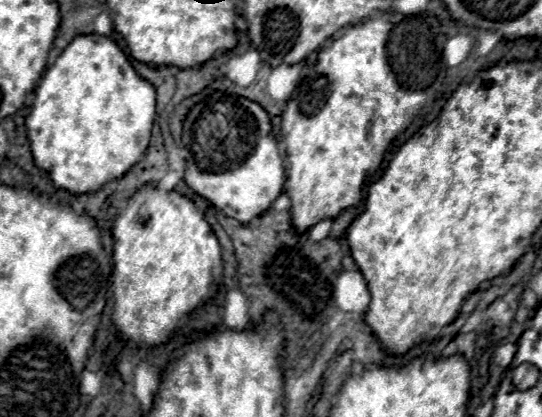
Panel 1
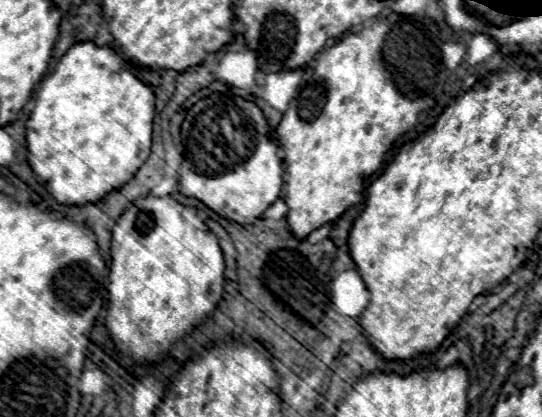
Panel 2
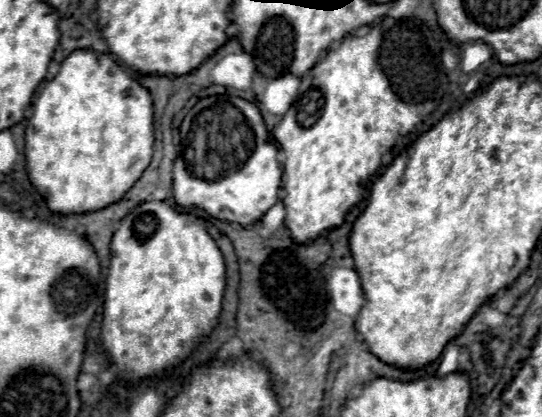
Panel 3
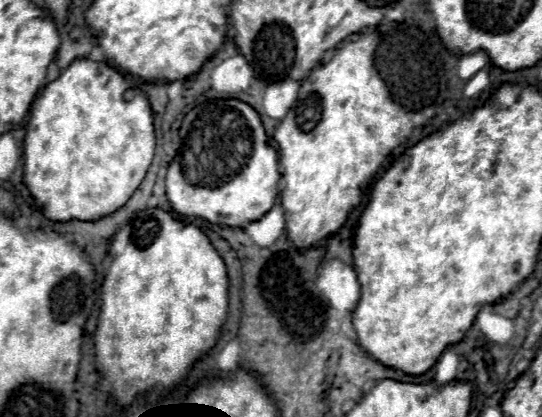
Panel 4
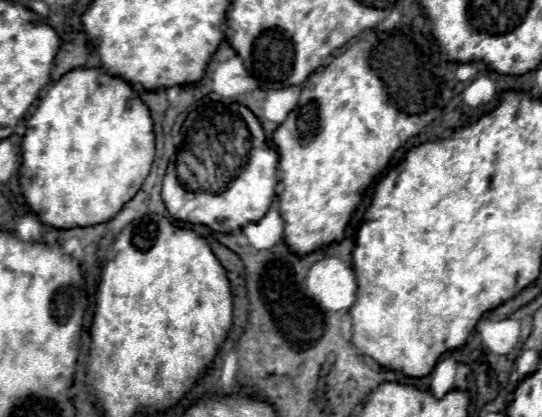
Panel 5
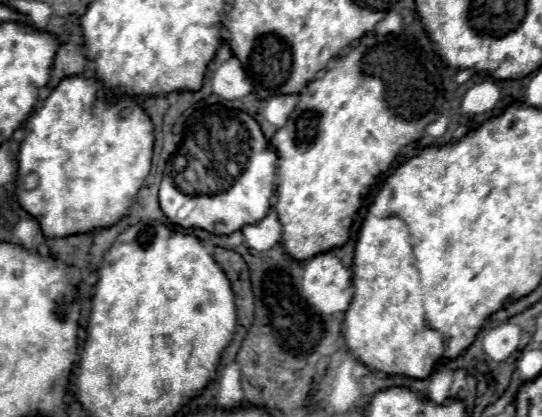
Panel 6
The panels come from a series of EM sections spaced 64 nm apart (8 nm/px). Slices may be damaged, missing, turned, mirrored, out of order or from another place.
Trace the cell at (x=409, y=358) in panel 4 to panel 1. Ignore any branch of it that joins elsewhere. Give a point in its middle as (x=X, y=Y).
(x=455, y=210)

